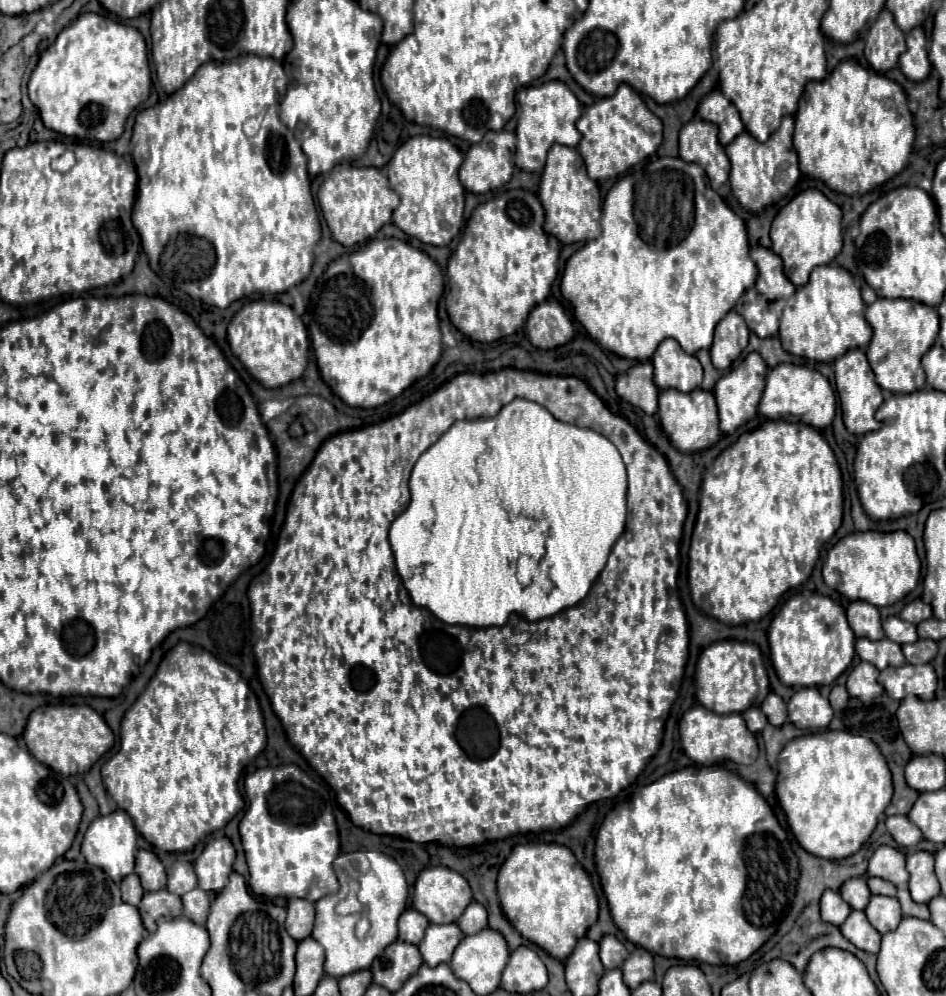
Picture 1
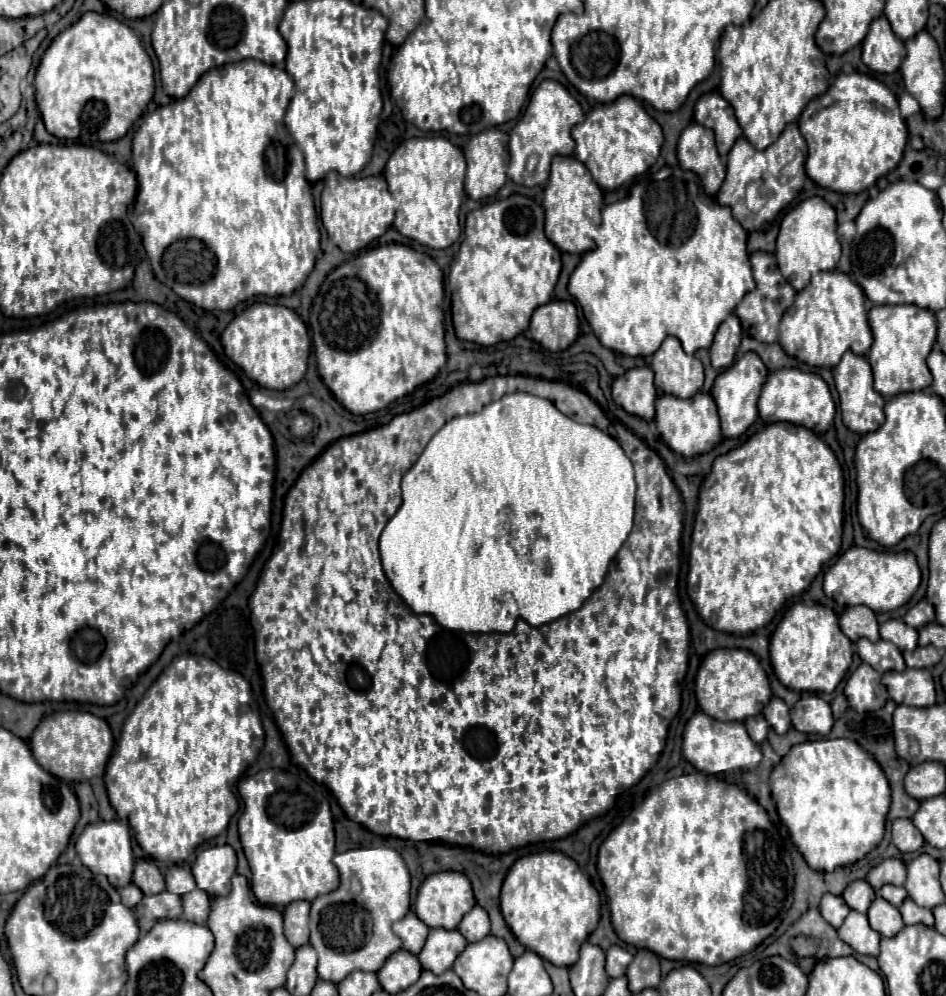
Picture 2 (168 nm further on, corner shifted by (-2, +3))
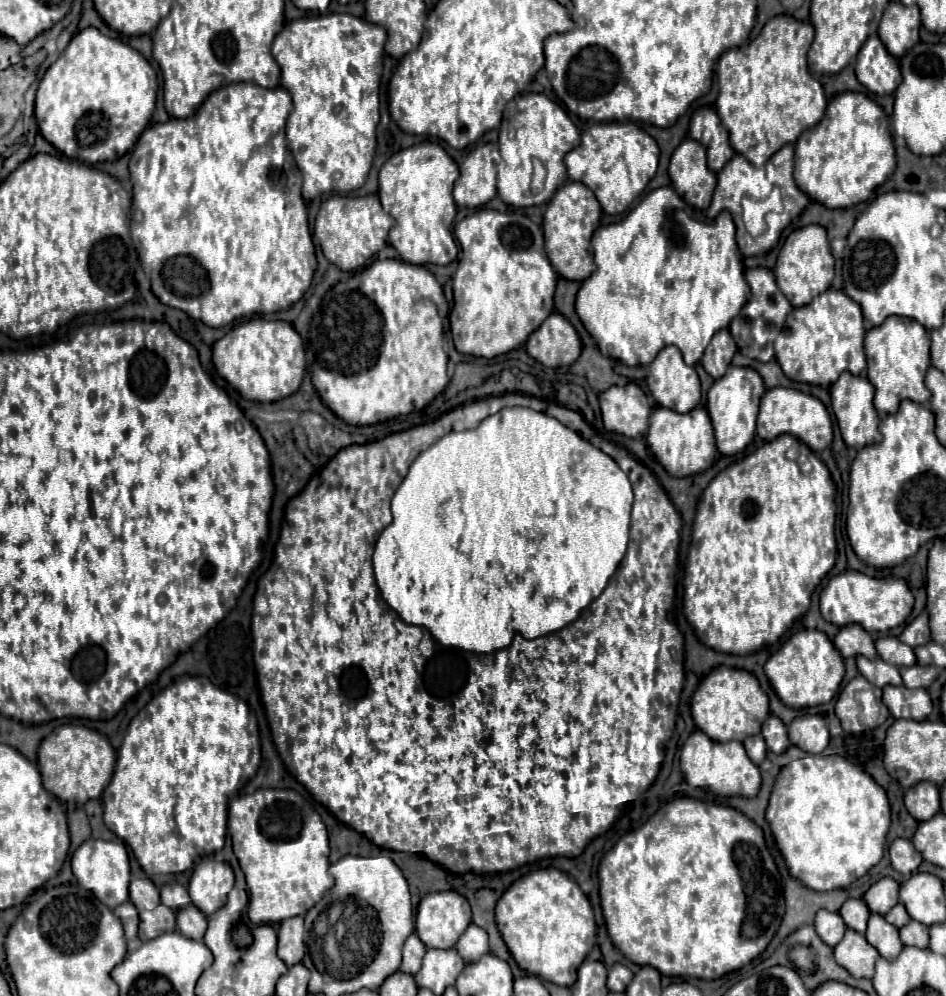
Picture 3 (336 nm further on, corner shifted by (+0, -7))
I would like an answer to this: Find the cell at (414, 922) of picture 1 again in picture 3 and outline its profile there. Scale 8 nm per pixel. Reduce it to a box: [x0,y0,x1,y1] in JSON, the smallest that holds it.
[400,934,426,976]

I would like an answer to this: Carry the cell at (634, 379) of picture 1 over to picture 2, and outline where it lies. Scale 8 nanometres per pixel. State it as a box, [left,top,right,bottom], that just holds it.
[612,368,656,420]

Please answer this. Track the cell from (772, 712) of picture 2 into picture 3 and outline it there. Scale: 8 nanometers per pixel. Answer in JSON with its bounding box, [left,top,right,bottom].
[762,716,790,754]

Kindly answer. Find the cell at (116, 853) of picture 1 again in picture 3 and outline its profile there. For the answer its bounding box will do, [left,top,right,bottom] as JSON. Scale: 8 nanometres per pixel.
[72,840,130,908]

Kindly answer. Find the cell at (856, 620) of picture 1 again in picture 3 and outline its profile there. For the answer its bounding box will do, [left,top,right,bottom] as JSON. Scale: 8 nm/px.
[832,624,878,660]

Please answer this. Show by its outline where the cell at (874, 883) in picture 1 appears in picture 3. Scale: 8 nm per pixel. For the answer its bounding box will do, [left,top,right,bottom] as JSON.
[884,904,910,928]

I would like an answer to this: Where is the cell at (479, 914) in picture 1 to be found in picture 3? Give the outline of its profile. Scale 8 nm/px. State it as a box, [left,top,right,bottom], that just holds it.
[456,924,488,964]

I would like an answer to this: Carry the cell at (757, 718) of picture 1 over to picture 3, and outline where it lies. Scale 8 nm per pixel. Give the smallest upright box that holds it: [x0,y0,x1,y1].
[744,736,766,764]

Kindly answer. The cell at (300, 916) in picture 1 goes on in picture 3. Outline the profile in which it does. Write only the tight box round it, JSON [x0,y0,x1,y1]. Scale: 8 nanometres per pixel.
[278,916,306,968]

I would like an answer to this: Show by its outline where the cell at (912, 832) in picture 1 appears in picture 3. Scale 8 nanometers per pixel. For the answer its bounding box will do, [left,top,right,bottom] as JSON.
[890,838,922,874]

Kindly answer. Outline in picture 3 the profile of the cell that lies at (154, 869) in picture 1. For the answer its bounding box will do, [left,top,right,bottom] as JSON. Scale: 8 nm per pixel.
[130,878,160,910]

